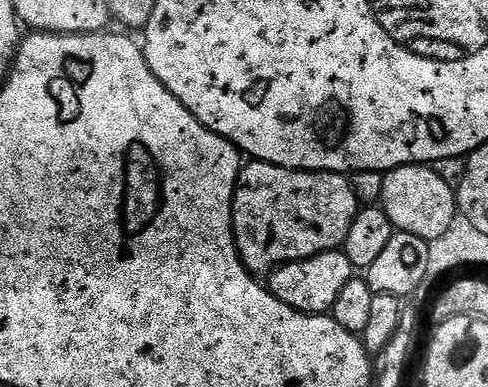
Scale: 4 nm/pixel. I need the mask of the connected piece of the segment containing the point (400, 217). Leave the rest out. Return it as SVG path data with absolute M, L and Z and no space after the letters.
M430 165L398 166L385 177L382 201L400 231L437 240L457 221L459 202L455 199L455 190Z

